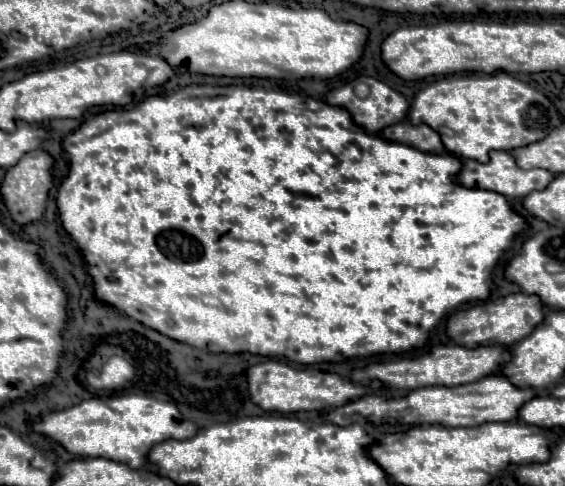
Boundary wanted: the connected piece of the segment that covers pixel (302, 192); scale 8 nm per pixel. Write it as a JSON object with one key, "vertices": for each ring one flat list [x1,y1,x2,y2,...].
{"vertices":[[191,84,179,88,177,92,170,92,165,96,149,96,141,104,129,108,129,110,111,110,97,114,95,118,87,120,77,128,71,136,65,138,63,144,65,152,71,158,71,170,67,178,63,180,63,186,59,188,57,194,57,208,59,216,63,222,63,228,67,234,79,244,83,250,87,270,95,280,95,294,99,300,109,302,111,306,119,308,127,316,135,318,137,322,173,338,185,344,191,344,199,350,207,352,227,352,227,354,239,354,239,352,251,352,259,356,285,356,291,362,297,364,315,364,315,362,341,362,345,358,365,358,365,356,375,356,375,354,401,354,409,352,415,348,421,348,427,340,431,330,439,324,439,320,453,308,457,308,463,302,471,300,487,300,491,290,495,288,493,284,493,270,499,262,499,258,507,252,507,248,513,244,515,236,527,228,527,222,523,216,519,216,507,198,503,194,491,192,491,190,471,190,465,188,463,184,457,182,457,174,461,170,461,160,453,154,431,154,431,152,421,152,415,150,413,146,403,146,399,142,387,142,385,138,377,134,367,134,361,126,357,126,351,120,351,114,339,106,329,106,327,102,315,100,315,98,305,98,299,94,287,94,287,92,275,92,275,90,263,90,263,88,251,88,251,86,231,85,231,86,212,86,207,84]]}

